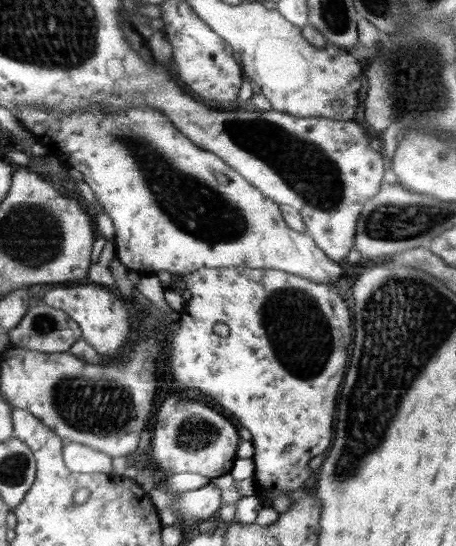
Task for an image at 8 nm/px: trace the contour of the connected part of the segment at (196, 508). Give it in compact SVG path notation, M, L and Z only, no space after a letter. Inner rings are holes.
M211 481L206 486L184 493L169 494L163 488L154 488L149 497L152 504L160 510L172 510L182 520L206 520L221 507L220 489Z

